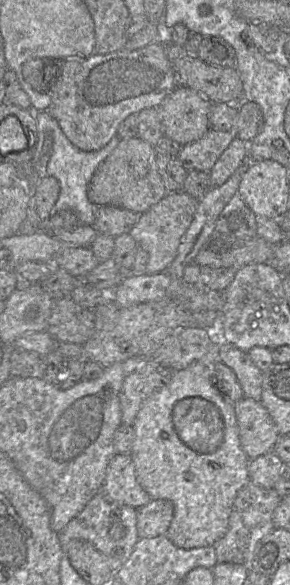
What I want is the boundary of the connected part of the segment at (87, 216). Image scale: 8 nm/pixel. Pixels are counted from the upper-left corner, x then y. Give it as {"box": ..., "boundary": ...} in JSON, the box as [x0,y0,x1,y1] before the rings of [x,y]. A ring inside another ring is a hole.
{"box":[30,111,121,226],"boundary":[[[48,111],[35,112],[37,127],[37,142],[35,144],[35,153],[30,160],[31,165],[36,167],[41,155],[46,133],[52,137],[51,155],[48,164],[44,170],[44,175],[54,177],[60,184],[60,193],[58,199],[51,211],[51,215],[63,210],[73,211],[81,225],[93,226],[96,211],[99,206],[91,203],[87,196],[87,187],[98,167],[115,150],[121,139],[116,135],[106,146],[97,151],[86,152],[75,147],[64,135],[58,122]]]}

